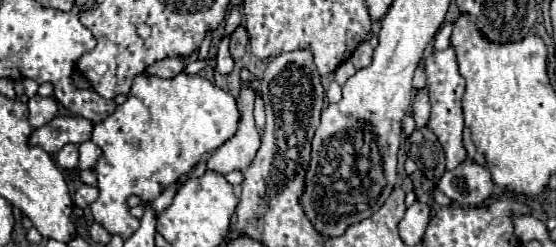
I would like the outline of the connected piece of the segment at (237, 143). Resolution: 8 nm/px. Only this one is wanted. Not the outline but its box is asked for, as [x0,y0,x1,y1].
[207,84,261,174]

